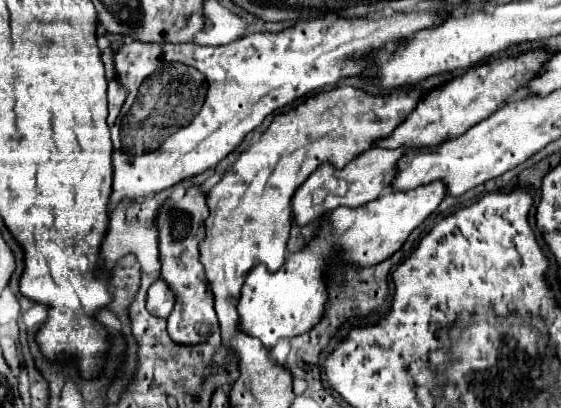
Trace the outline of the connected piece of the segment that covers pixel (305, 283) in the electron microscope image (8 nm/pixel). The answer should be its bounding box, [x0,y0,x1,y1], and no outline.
[238,182,446,350]

